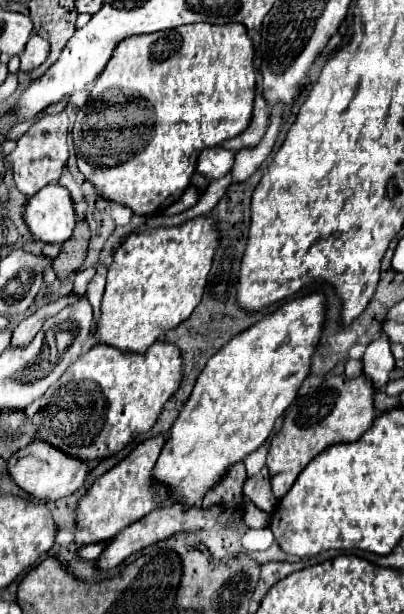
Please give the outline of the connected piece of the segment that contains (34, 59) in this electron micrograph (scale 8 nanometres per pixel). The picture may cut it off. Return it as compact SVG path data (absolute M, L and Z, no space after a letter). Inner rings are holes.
M34 34L34 36L28 40L28 46L24 48L24 52L22 52L22 56L20 56L22 72L30 72L30 70L38 68L38 66L46 60L48 52L50 52L48 40L44 40L44 38L40 38L40 36Z

